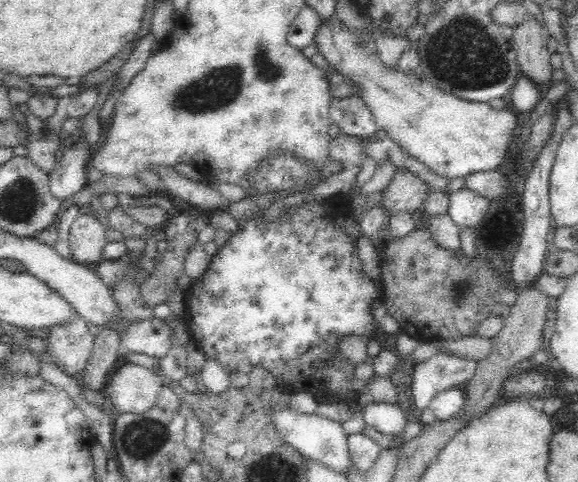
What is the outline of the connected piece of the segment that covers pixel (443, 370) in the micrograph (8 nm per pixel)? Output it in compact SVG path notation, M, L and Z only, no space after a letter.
M436 353L432 359L422 361L422 363L413 364L412 368L412 395L414 397L414 405L418 411L429 407L431 399L442 390L456 388L458 385L466 383L476 371L477 361L475 359L467 359L454 353Z

